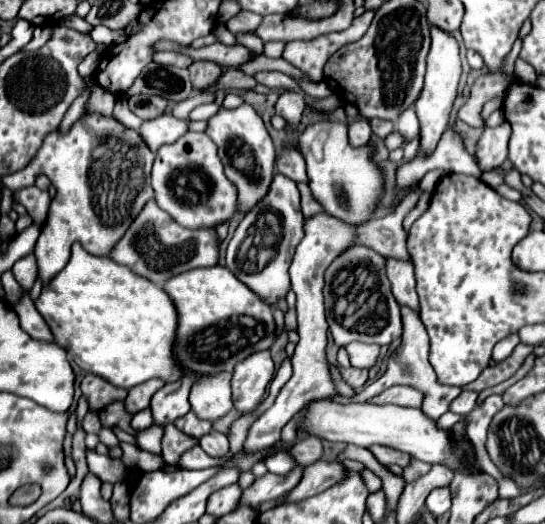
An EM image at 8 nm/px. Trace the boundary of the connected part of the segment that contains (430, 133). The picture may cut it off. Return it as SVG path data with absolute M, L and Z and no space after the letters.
M431 27L431 51L427 57L427 73L425 73L425 85L423 91L417 99L417 117L419 117L419 127L421 127L421 155L433 153L437 147L447 123L449 123L449 113L453 107L453 101L457 97L457 83L461 77L461 61L459 61L459 43L445 31Z

